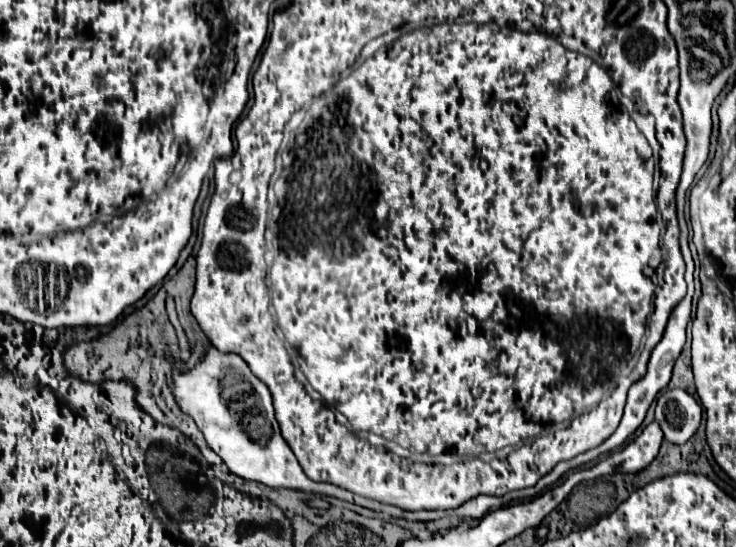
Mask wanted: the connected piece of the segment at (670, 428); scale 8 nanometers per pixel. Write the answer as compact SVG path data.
M686 389L664 391L656 399L656 421L670 443L686 443L700 425L700 405Z

